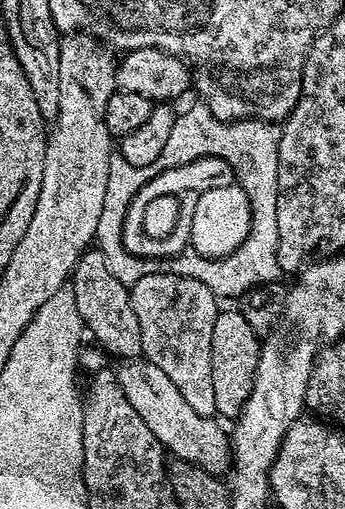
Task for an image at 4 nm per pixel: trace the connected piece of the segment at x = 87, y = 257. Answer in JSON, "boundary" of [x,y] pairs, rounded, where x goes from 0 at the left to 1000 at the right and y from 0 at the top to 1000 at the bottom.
{"boundary":[[[261,485],[235,499],[206,538],[206,568],[209,560],[212,599],[238,635],[258,644],[261,658],[328,701],[406,703],[414,658],[403,658],[403,625],[380,595],[377,562],[359,560],[310,532],[301,503],[278,485]]]}

